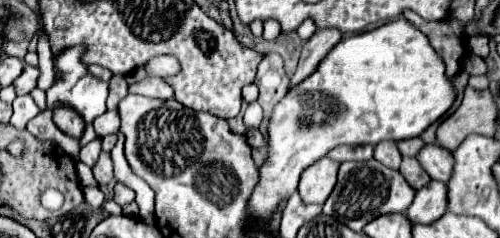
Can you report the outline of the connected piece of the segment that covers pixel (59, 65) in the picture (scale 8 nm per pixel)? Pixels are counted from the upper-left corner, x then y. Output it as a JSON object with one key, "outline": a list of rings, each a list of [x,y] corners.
{"outline":[[[70,48],[70,52],[62,52],[62,56],[54,58],[54,70],[58,72],[54,84],[46,90],[46,108],[56,110],[58,106],[68,106],[76,110],[86,124],[92,124],[94,118],[106,112],[106,96],[108,96],[108,84],[94,78],[86,66],[80,64],[82,48]]]}

